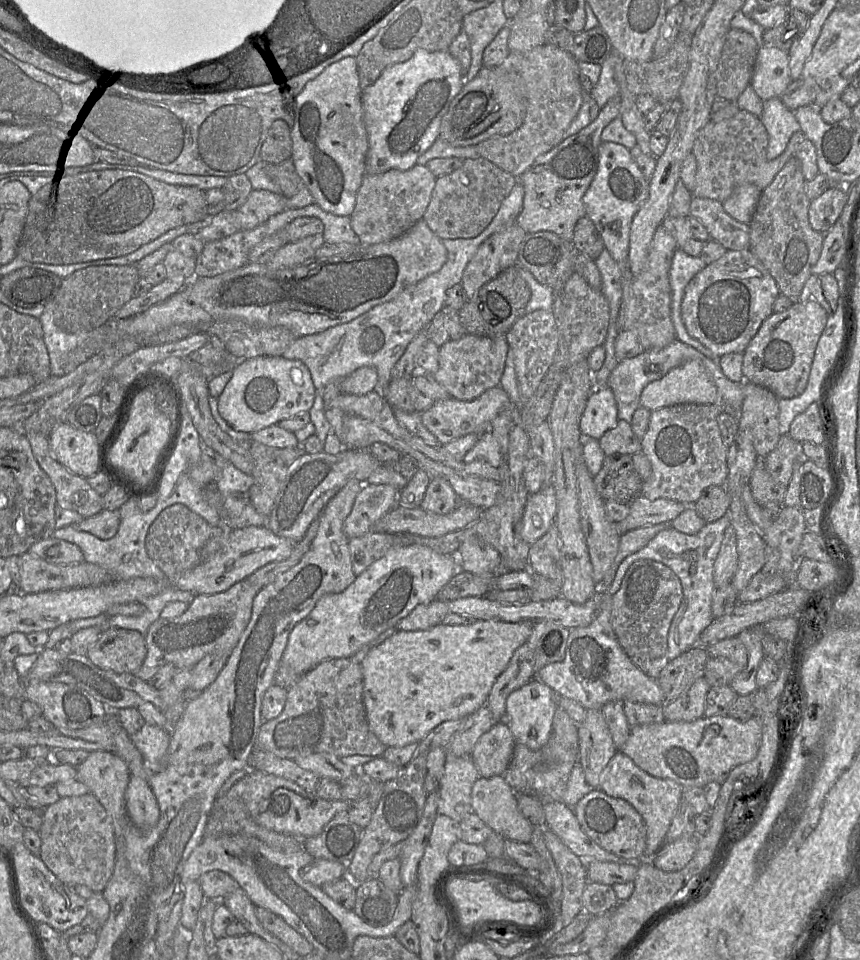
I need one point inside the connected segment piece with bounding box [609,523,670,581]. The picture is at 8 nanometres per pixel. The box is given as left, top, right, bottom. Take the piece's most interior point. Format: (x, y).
(632, 541)

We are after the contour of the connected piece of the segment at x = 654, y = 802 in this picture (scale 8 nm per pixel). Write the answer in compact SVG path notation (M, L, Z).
M618 751L609 762L599 789L611 797L628 801L640 813L647 829L644 856L655 856L664 844L667 831L678 811L683 786L672 779L650 775L638 767L629 756Z

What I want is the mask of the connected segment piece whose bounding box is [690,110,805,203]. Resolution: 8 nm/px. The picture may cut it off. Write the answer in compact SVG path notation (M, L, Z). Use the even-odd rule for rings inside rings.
M740 110L736 115L720 122L709 121L698 133L691 154L695 157L697 170L692 197L725 201L734 188L742 183L756 185L761 191L774 179L788 159L794 156L796 146L805 139L802 131L790 138L786 149L772 160L766 158L768 134L755 115Z

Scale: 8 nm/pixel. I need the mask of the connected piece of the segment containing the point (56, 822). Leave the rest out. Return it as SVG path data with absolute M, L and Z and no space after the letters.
M91 792L61 797L45 807L39 835L39 857L58 879L67 886L85 885L93 892L103 893L114 872L116 842L112 818Z

